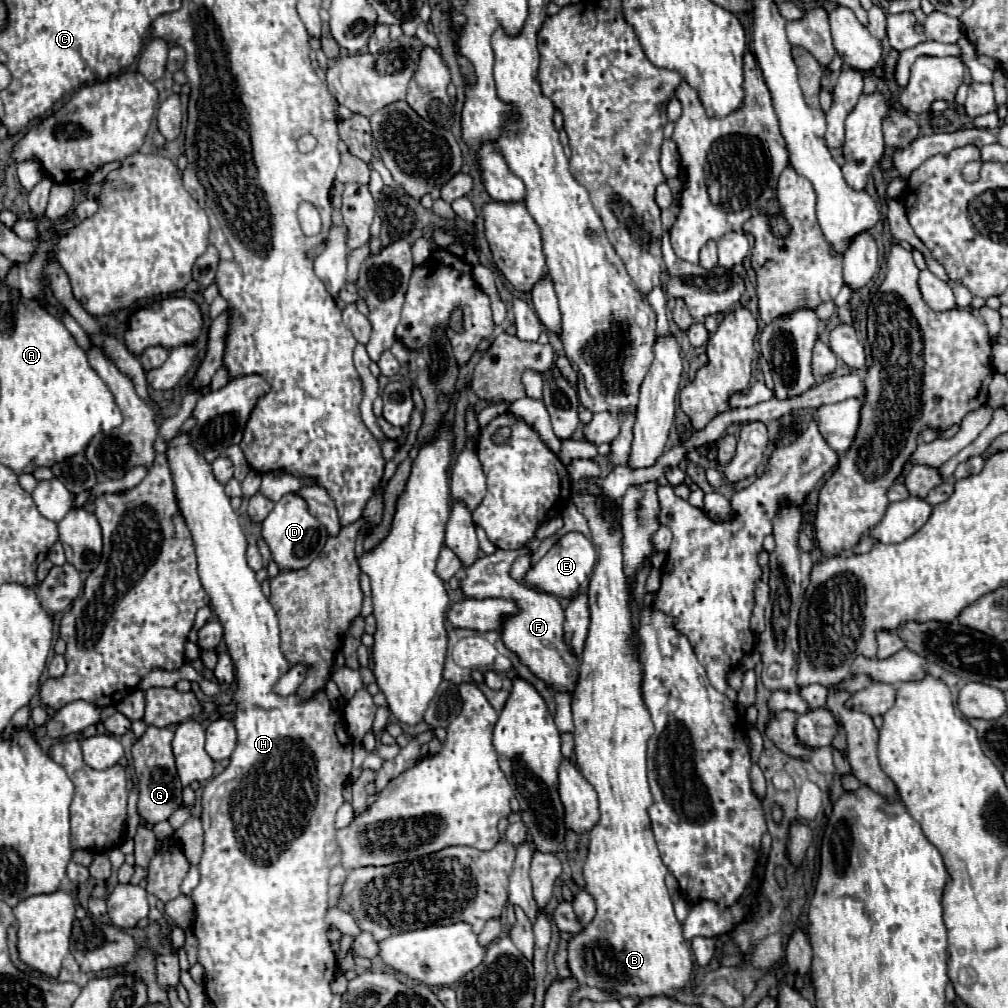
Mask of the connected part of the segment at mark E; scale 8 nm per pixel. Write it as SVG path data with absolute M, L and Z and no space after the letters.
M567 532L535 566L531 566L525 580L557 598L571 598L579 590L579 586L589 578L589 574L595 568L595 562L597 562L597 550L591 538L583 536L581 532Z

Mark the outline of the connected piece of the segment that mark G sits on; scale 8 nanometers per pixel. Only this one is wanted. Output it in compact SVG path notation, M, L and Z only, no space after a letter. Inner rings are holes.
M149 726L141 738L135 740L133 744L133 764L135 772L139 778L139 814L149 822L157 824L167 820L179 806L181 802L181 782L175 770L175 758L171 752L171 742L173 742L173 730L171 728L157 728Z

